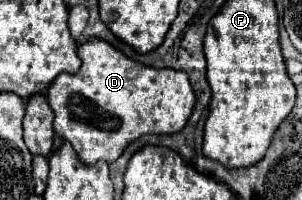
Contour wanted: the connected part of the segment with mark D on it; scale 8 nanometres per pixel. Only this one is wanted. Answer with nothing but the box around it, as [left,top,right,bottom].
[48,39,196,165]

